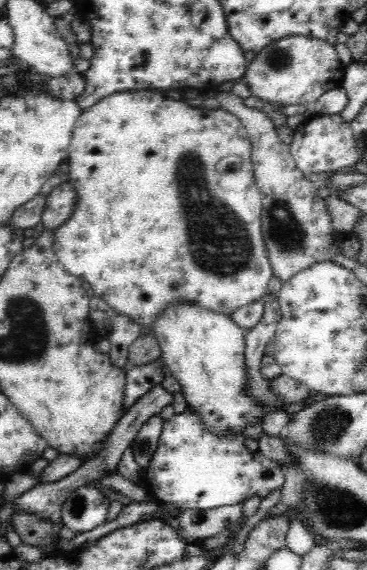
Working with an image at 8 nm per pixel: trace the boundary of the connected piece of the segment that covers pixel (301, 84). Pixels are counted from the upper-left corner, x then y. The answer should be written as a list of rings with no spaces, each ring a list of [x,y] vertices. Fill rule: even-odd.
[[[294,35],[278,39],[262,49],[247,65],[243,75],[245,84],[254,98],[264,102],[288,105],[311,106],[324,92],[339,88],[343,82],[345,65],[338,59],[336,49],[322,39]]]

